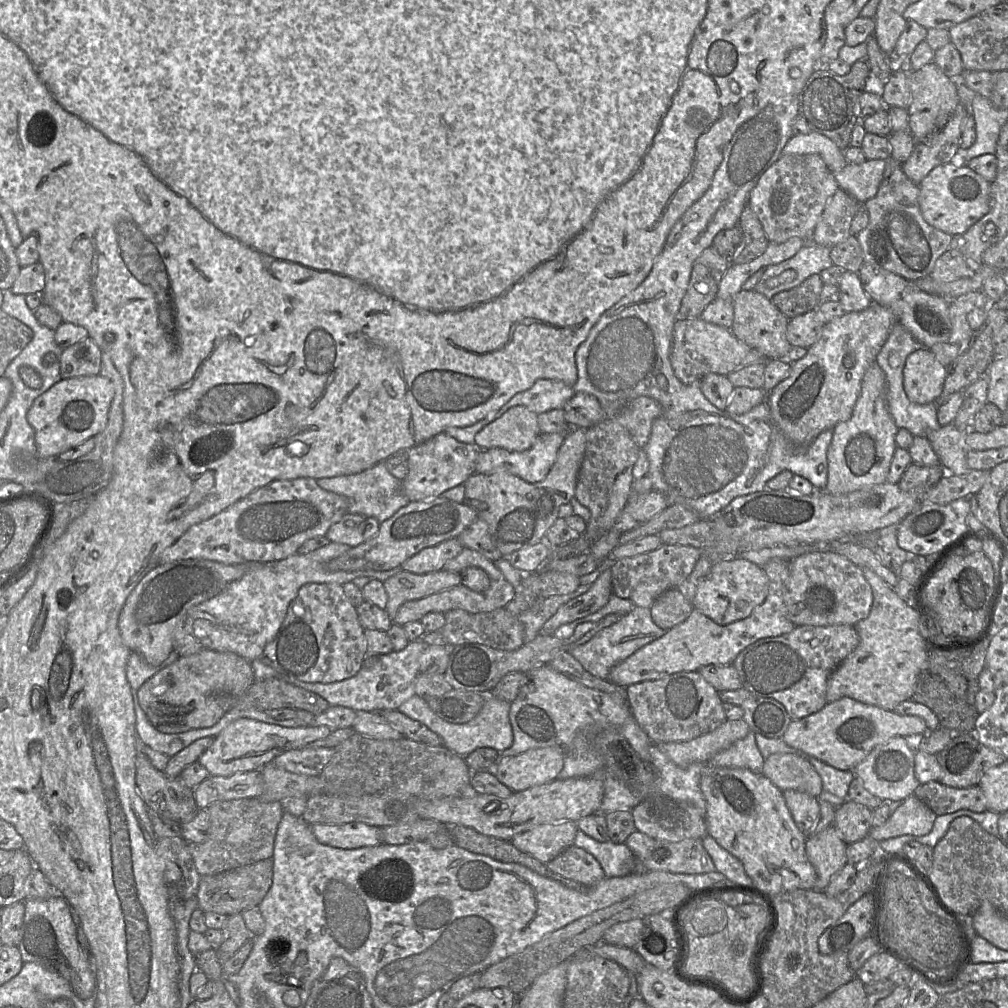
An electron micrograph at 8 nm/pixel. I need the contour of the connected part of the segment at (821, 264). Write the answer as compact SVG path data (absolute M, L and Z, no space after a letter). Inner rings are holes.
M804 244L793 257L764 269L764 273L754 290L771 299L778 293L800 285L813 274L819 274L833 265L830 258L831 248L816 244ZM786 270L793 270L795 278L790 282L781 282L775 288L768 288L766 282L780 277Z

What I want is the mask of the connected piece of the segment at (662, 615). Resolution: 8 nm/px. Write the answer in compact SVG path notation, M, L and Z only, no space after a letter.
M668 588L650 607L653 622L664 631L684 622L693 610L692 604L676 588Z

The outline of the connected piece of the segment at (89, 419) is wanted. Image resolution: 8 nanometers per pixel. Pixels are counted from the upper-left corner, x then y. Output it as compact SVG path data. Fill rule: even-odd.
M99 375L61 379L37 397L27 413L35 431L37 452L41 458L57 456L104 431L115 395L112 381Z

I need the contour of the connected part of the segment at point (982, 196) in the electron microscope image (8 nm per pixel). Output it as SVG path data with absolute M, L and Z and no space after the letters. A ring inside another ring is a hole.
M949 162L936 166L919 183L918 188L918 203L924 220L932 227L951 236L966 232L990 210L990 182L966 165L957 166L954 162Z

